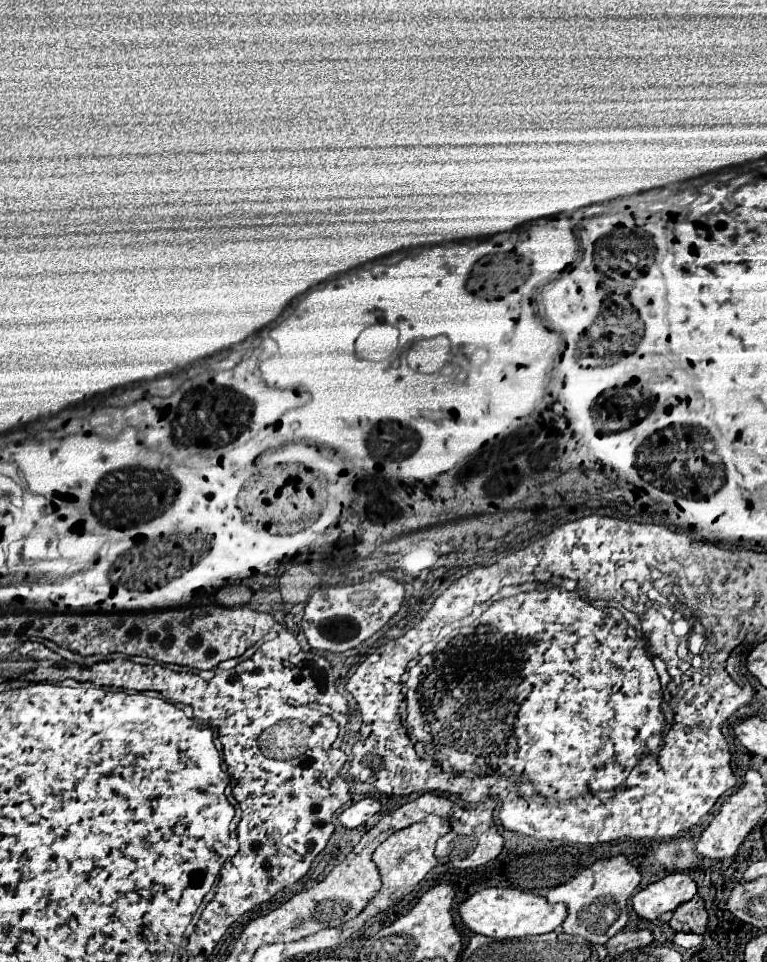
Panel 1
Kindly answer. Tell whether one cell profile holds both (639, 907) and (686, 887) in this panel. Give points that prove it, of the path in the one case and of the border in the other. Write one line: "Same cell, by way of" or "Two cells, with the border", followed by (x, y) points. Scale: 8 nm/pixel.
Same cell, by way of (640, 910), (652, 903)

